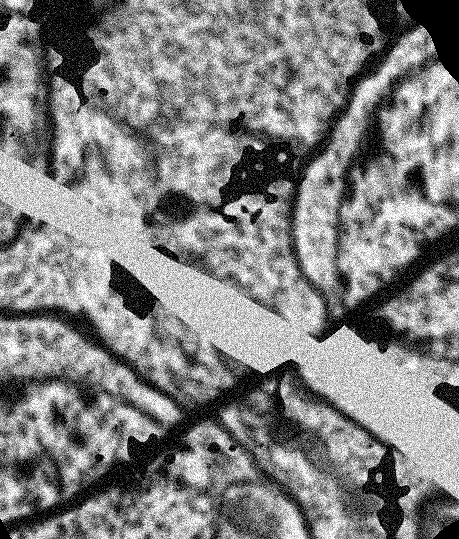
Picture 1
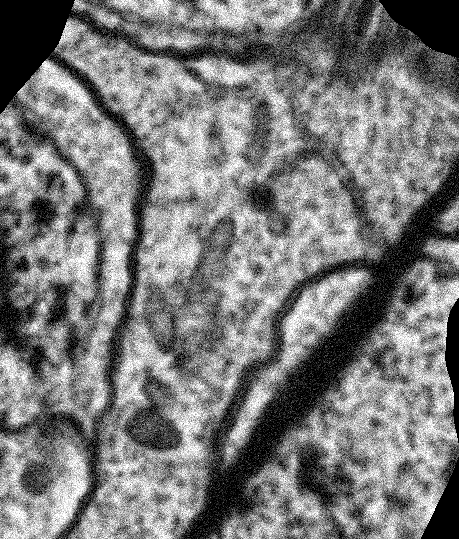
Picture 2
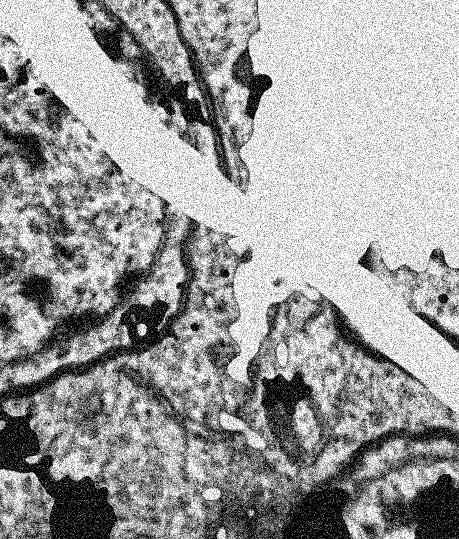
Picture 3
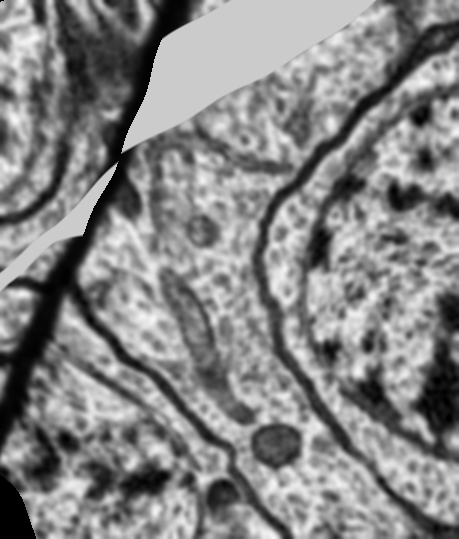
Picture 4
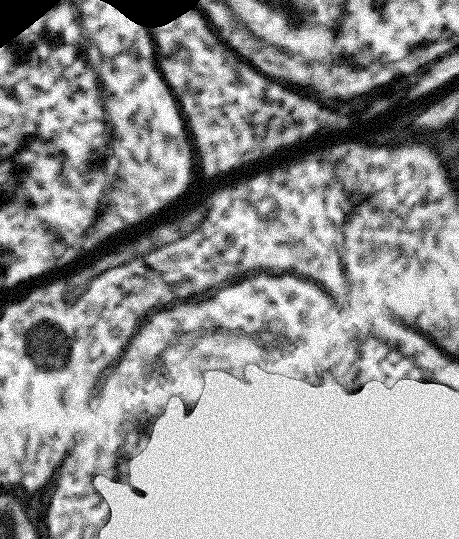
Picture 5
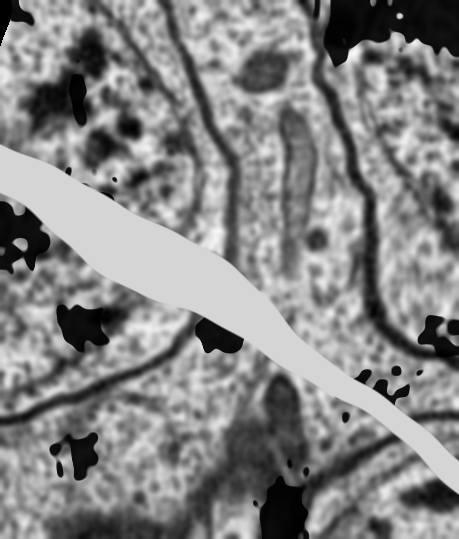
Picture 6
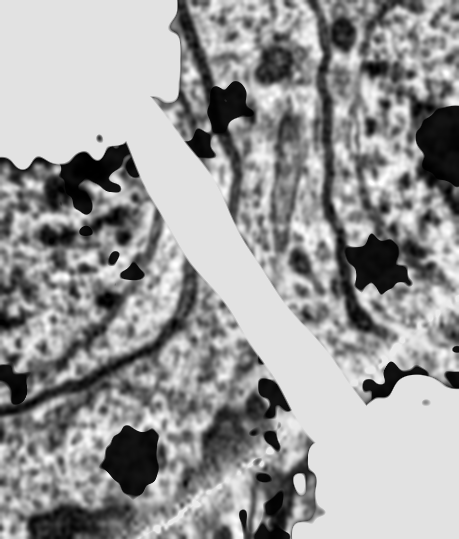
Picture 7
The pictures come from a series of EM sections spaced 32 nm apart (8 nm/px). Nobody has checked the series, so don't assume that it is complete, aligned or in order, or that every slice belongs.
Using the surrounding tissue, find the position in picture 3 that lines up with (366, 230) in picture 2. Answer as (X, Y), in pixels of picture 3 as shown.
(147, 378)

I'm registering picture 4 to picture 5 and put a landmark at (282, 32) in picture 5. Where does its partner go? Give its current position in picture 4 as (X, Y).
(10, 157)

